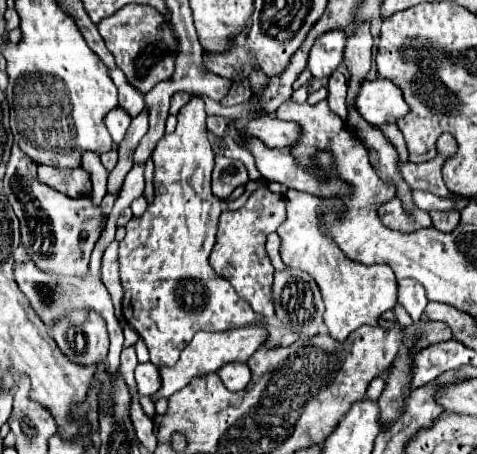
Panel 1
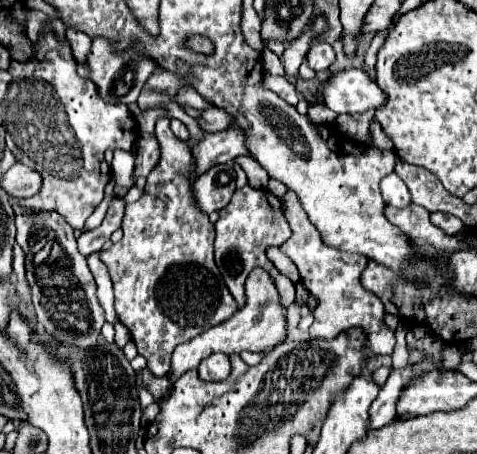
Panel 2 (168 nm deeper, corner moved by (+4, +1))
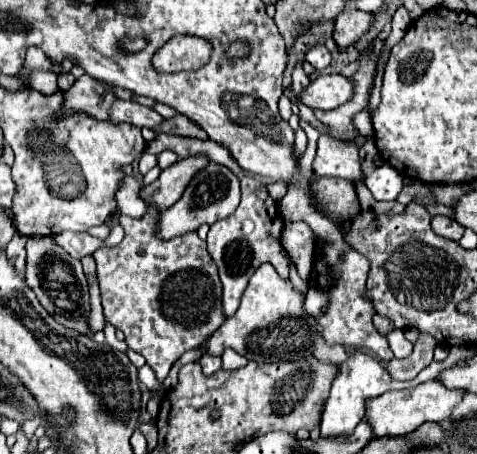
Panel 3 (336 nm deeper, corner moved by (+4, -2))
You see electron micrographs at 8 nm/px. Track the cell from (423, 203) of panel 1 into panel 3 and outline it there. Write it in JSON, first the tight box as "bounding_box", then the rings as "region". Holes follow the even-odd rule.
{"bounding_box":[360,141,402,201],"region":[[[366,141],[360,147],[360,165],[362,165],[362,181],[372,191],[376,201],[394,201],[402,189],[402,175],[394,171],[388,163],[376,167],[374,157],[378,155],[378,149],[372,141]]]}

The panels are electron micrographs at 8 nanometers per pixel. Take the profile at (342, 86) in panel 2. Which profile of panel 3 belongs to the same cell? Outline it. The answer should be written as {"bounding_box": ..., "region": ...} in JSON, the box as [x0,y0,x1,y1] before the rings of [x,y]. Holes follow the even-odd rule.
{"bounding_box":[296,75,352,111],"region":[[[320,75],[300,95],[296,95],[296,103],[302,103],[310,109],[328,111],[346,103],[350,95],[352,95],[350,79],[342,75]]]}

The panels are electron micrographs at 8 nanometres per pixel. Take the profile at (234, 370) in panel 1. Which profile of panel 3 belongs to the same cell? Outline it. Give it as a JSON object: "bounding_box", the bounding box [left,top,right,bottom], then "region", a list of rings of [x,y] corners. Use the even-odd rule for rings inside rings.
{"bounding_box":[200,355,222,375],"region":[[[202,355],[200,365],[202,365],[202,371],[206,375],[212,375],[212,373],[216,373],[220,369],[222,361],[220,361],[220,357],[214,357],[214,355]]]}

